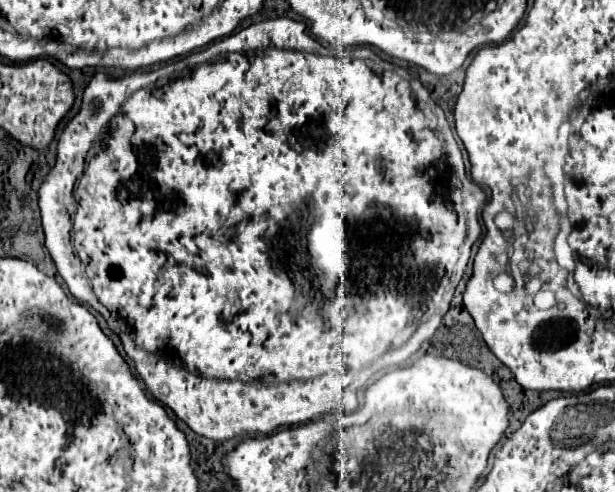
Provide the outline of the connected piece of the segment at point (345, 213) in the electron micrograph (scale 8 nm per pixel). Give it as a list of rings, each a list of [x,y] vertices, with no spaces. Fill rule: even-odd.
[[[292,18],[264,20],[220,42],[214,42],[206,50],[198,52],[200,54],[198,64],[192,64],[192,68],[176,68],[172,76],[162,76],[162,70],[136,72],[136,74],[132,72],[116,80],[108,78],[106,74],[96,74],[84,88],[80,112],[66,124],[66,128],[58,136],[56,164],[44,176],[44,182],[38,190],[42,230],[46,236],[44,246],[52,262],[56,264],[58,274],[66,282],[70,294],[78,302],[86,302],[96,312],[100,312],[110,330],[118,328],[118,322],[110,316],[110,312],[118,312],[120,316],[124,316],[124,322],[126,322],[124,330],[130,328],[128,336],[134,340],[134,344],[122,332],[120,332],[120,340],[128,358],[134,362],[138,376],[144,380],[146,388],[158,402],[168,406],[180,420],[184,420],[196,434],[204,438],[224,442],[240,436],[244,438],[244,436],[270,434],[278,430],[278,426],[314,422],[334,414],[336,410],[354,412],[358,408],[358,392],[368,384],[368,380],[374,374],[380,374],[382,370],[388,370],[394,366],[402,366],[402,362],[408,362],[408,358],[414,356],[422,348],[422,344],[434,336],[436,328],[442,322],[442,316],[450,308],[456,286],[466,272],[472,244],[482,234],[482,228],[478,222],[478,210],[484,206],[484,194],[464,169],[462,152],[457,145],[455,132],[448,125],[442,108],[432,99],[429,90],[419,79],[412,78],[408,72],[406,76],[406,70],[382,60],[369,47],[355,48],[349,49],[342,58],[329,56],[326,48],[306,32],[304,22],[298,22]],[[316,202],[342,204],[342,216],[336,212],[324,214],[328,210],[324,208],[318,210],[318,206],[312,206]],[[308,208],[309,210],[312,208],[312,213],[315,215],[311,228]],[[308,252],[321,272],[310,268]],[[440,310],[442,314],[434,316]],[[330,372],[346,374],[344,380],[348,382],[328,382],[328,384],[298,382],[298,380],[314,380]],[[250,418],[256,418],[256,434],[250,434]]]

